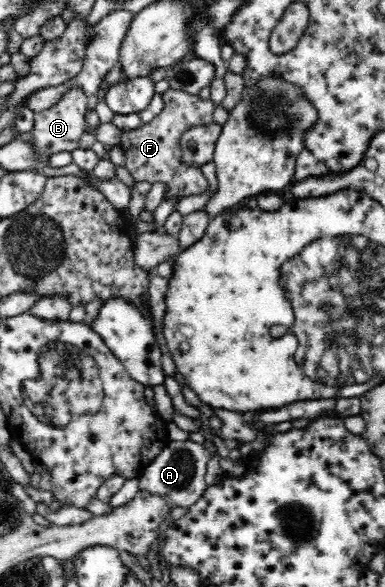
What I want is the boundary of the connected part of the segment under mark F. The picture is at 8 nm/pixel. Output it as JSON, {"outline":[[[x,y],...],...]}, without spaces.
{"outline":[[[168,89],[163,93],[165,108],[151,122],[123,130],[120,138],[120,147],[126,157],[125,163],[135,181],[165,182],[169,186],[167,198],[172,196],[185,197],[191,194],[201,194],[209,188],[207,178],[200,166],[184,165],[182,160],[181,138],[187,130],[195,126],[211,124],[215,118],[215,107],[210,100],[201,100],[197,95],[185,92],[183,89]]]}

